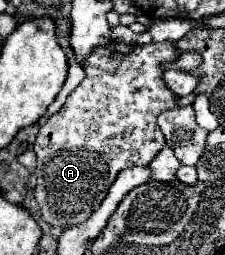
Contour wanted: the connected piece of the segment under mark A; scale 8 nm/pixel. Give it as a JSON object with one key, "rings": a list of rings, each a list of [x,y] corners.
{"rings":[[[111,42],[89,54],[85,62],[85,80],[71,92],[63,108],[51,116],[39,130],[33,144],[37,154],[37,186],[35,200],[41,210],[41,218],[51,228],[69,228],[85,222],[97,206],[101,206],[109,186],[115,182],[117,174],[131,166],[149,166],[157,152],[165,146],[165,136],[157,126],[157,116],[175,106],[175,94],[163,82],[163,62],[175,60],[175,44],[123,44]]]}

